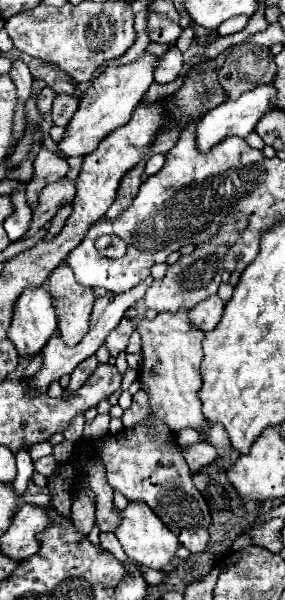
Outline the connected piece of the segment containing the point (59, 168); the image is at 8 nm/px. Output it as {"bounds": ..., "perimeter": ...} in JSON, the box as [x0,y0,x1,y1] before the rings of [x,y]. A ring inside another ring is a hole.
{"bounds":[26,148,69,210],"perimeter":[[[42,148],[34,160],[34,178],[26,184],[26,200],[30,204],[30,208],[34,210],[38,204],[38,194],[40,190],[50,184],[56,182],[56,178],[62,178],[67,175],[69,170],[68,164],[64,158],[54,156],[52,152],[48,152],[46,148]]]}

